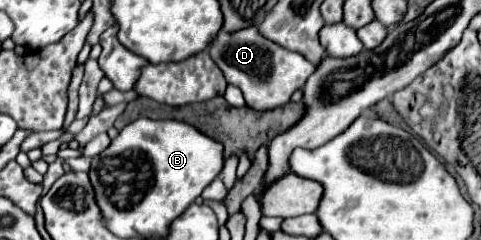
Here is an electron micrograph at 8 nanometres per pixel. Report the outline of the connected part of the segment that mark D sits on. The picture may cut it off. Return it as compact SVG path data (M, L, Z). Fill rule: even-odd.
M246 27L234 33L226 33L224 29L220 29L210 43L208 53L222 69L226 81L230 85L236 85L244 93L246 105L258 111L274 109L288 103L292 93L296 89L302 89L306 79L314 73L314 65L308 59L262 37L258 27Z

